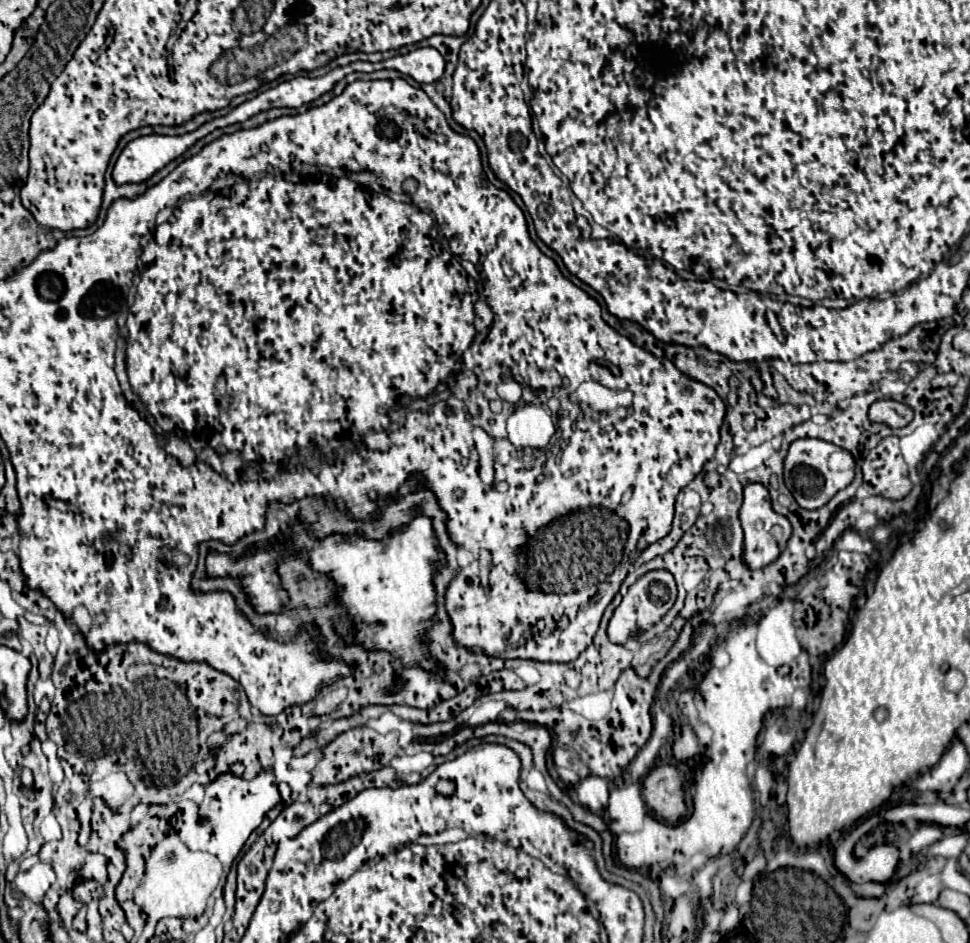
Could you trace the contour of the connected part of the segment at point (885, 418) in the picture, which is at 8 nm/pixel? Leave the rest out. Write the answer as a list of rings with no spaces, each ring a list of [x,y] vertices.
[[[881,399],[869,407],[869,419],[875,423],[885,423],[895,429],[895,427],[905,427],[913,419],[913,411],[911,407],[899,401]]]

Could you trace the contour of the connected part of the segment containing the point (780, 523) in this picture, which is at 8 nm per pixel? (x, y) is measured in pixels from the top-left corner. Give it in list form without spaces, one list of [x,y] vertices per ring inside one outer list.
[[[747,483],[743,489],[743,507],[739,511],[741,527],[745,533],[745,561],[751,569],[761,569],[777,559],[781,547],[791,537],[791,523],[771,509],[771,497],[761,483]]]

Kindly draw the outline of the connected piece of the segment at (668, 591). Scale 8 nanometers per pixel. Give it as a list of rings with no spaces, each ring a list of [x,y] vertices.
[[[669,571],[645,573],[629,587],[621,605],[613,611],[613,617],[609,619],[609,627],[607,627],[609,639],[613,643],[627,643],[627,641],[635,639],[635,633],[639,629],[649,629],[653,623],[657,623],[673,607],[675,597],[677,597],[677,587],[675,587],[675,579]]]

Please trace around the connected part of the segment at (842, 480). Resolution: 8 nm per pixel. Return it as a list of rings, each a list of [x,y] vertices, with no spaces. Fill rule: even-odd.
[[[797,439],[789,445],[785,457],[785,485],[803,509],[823,507],[837,491],[845,489],[855,475],[853,455],[821,439]]]

